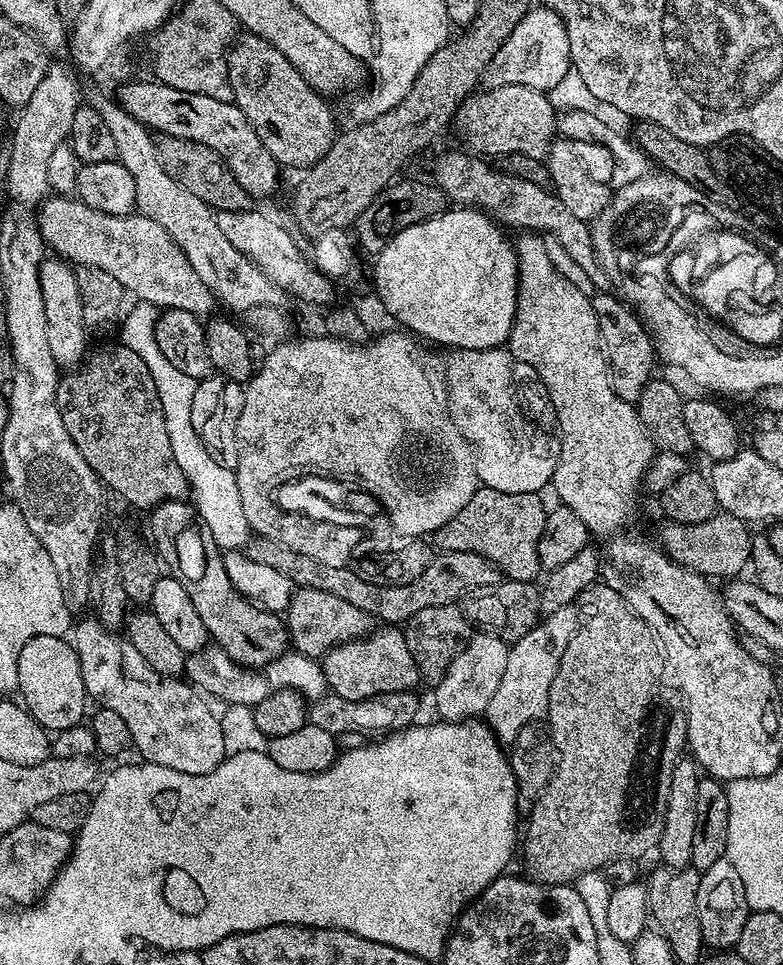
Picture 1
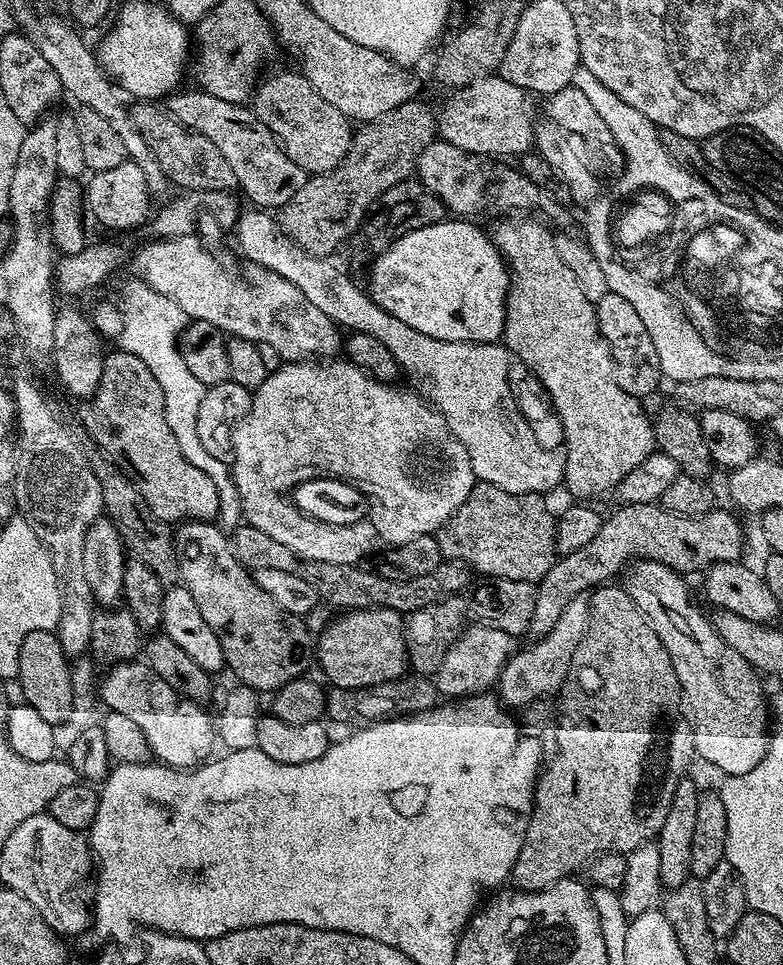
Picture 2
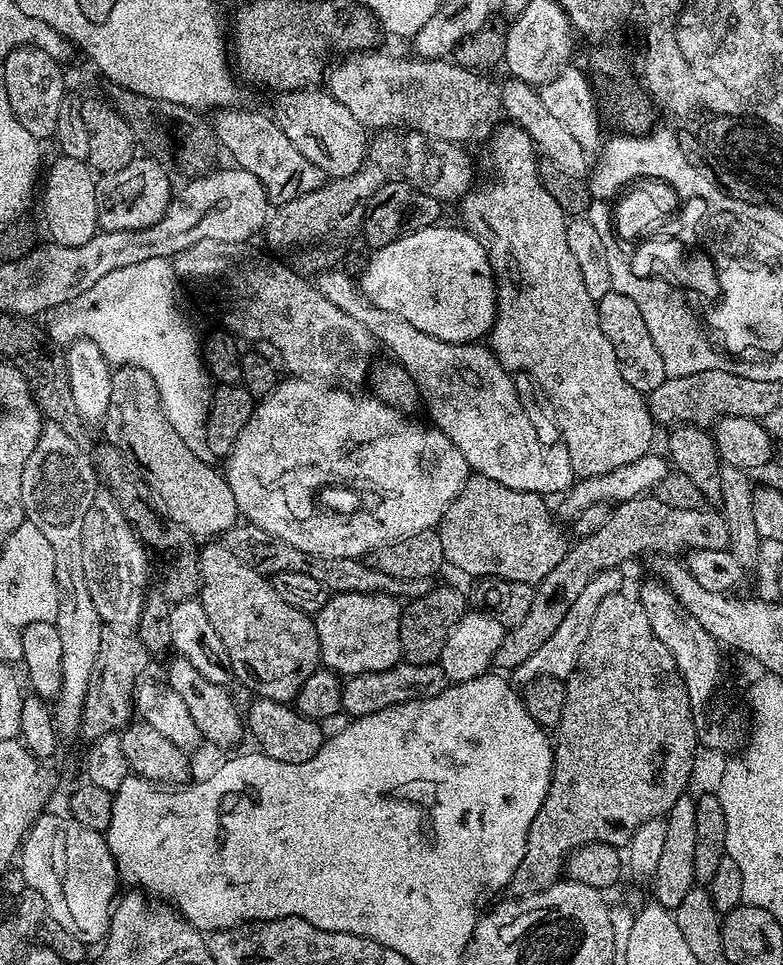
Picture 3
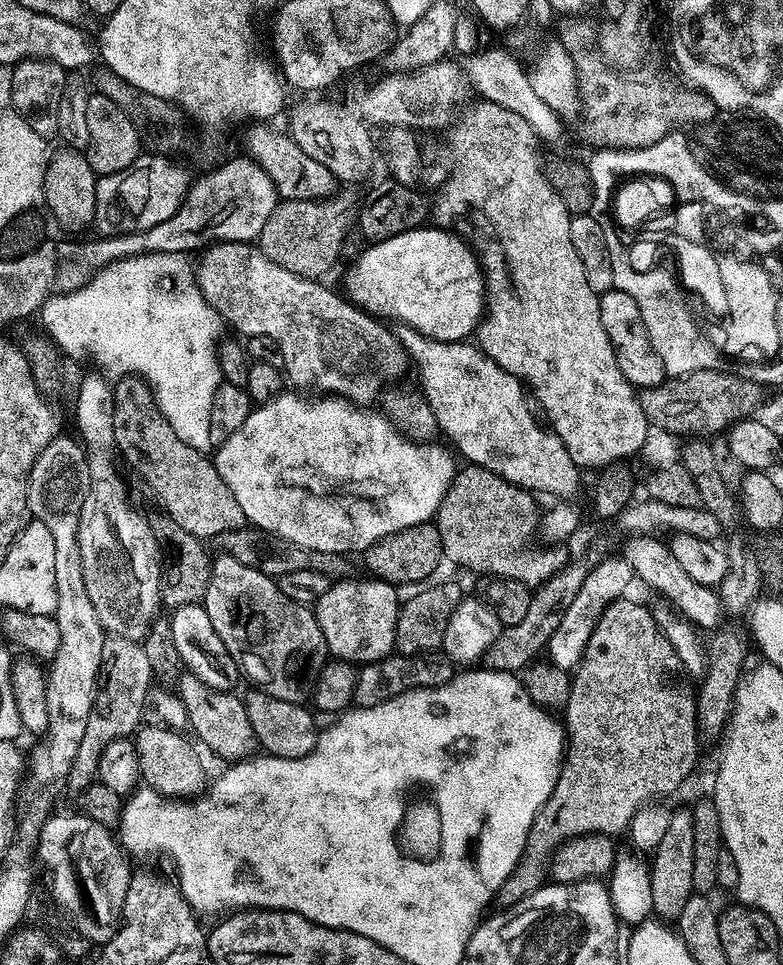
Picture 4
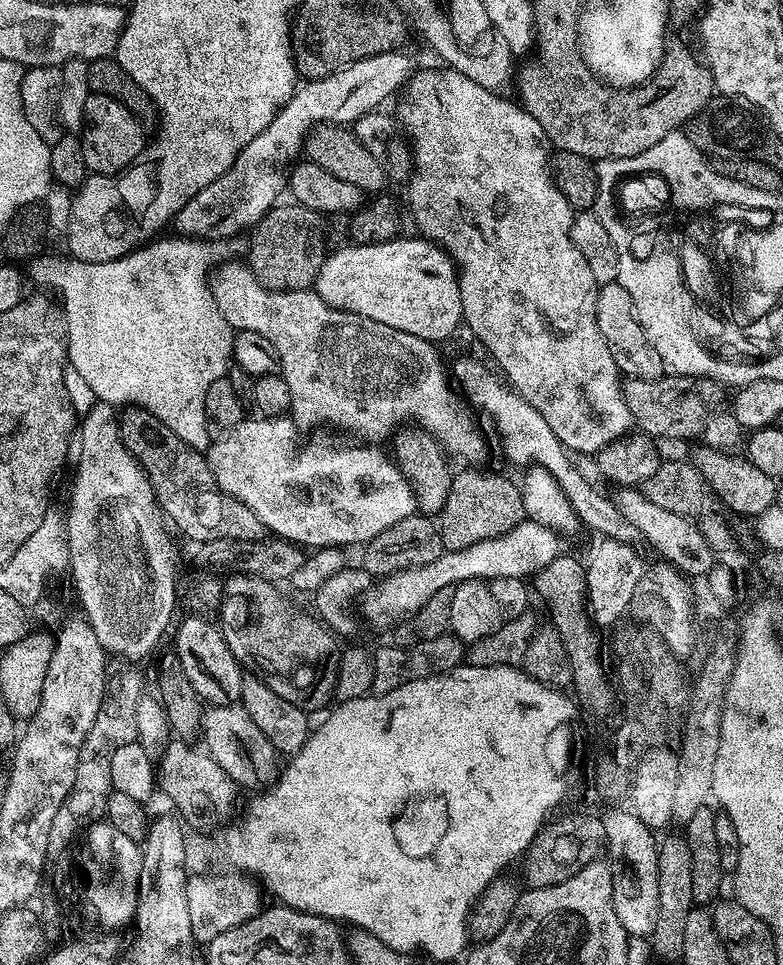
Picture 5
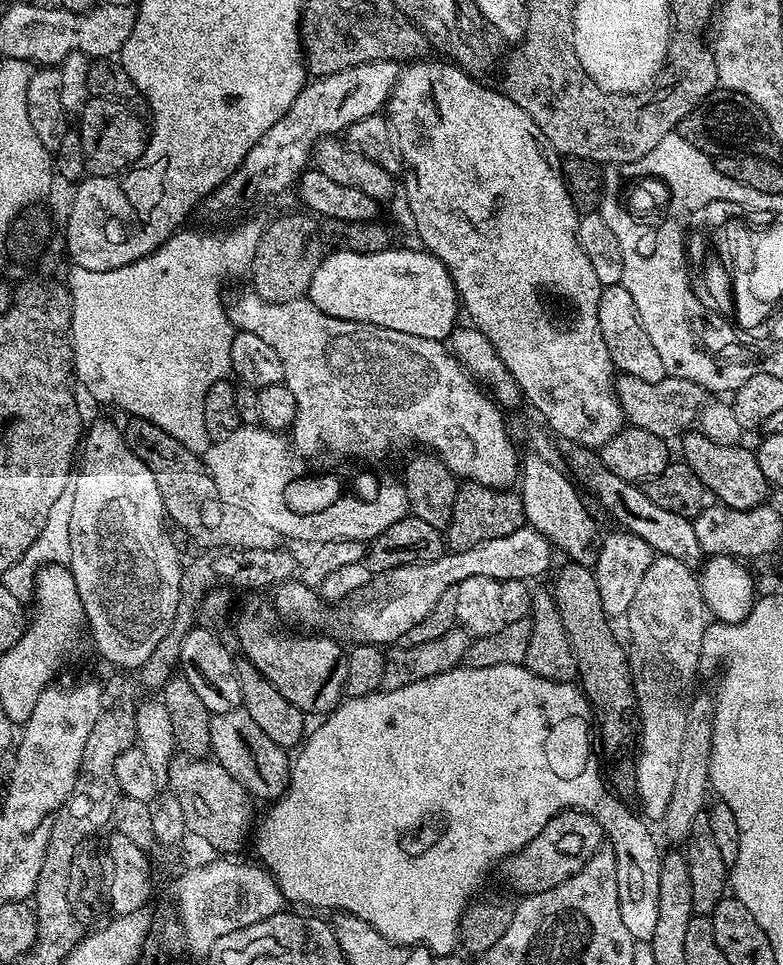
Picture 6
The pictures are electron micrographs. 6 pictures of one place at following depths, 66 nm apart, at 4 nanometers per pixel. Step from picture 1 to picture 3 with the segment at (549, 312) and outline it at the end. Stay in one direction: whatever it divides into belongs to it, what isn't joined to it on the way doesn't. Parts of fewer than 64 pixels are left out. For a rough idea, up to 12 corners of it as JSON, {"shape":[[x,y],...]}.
{"shape":[[515,123],[459,201],[496,277],[490,347],[548,395],[577,477],[650,452],[576,280],[526,280],[534,222],[566,216]]}

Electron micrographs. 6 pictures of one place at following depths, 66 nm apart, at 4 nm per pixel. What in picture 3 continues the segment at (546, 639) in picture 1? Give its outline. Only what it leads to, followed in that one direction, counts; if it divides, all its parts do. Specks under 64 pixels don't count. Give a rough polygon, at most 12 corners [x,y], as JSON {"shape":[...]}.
{"shape":[[621,569],[586,584],[549,641],[512,671],[526,686],[576,668],[602,599],[623,589]]}

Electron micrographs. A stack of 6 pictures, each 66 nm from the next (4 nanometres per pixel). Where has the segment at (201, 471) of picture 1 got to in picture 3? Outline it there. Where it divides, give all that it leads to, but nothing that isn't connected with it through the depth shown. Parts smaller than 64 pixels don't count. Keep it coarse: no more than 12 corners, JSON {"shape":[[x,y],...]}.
{"shape":[[171,259],[110,271],[51,309],[154,378],[178,438],[211,461],[210,373]]}

